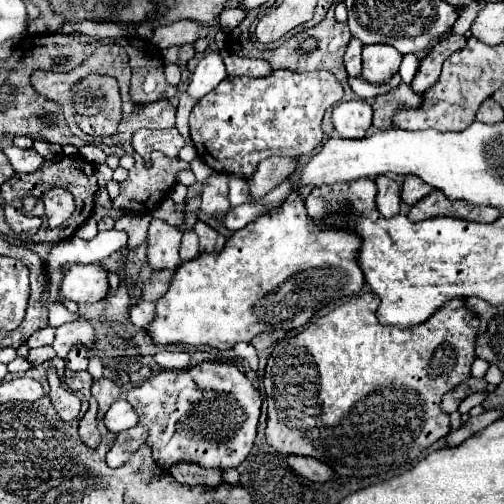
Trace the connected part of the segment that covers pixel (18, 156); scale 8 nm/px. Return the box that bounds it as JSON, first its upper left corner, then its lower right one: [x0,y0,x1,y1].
[2,145,42,173]

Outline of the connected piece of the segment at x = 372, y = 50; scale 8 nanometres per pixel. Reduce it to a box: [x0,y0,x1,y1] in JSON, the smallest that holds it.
[362,45,402,85]

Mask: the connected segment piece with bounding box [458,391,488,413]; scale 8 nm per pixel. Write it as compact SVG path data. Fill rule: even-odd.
M478 391L478 393L472 393L472 395L468 395L462 403L460 403L460 413L468 413L472 407L476 407L476 405L480 405L484 399L486 399L486 391Z

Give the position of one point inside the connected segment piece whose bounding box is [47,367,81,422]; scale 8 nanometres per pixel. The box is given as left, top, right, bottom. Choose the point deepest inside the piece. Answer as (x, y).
(68, 405)

